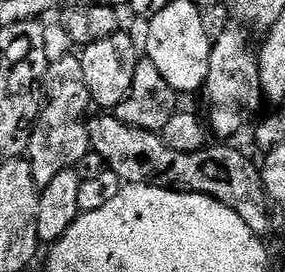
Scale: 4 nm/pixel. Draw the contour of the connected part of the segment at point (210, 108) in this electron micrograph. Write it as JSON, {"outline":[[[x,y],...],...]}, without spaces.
{"outline":[[[233,25],[227,31],[222,31],[213,40],[211,49],[211,59],[208,65],[207,81],[204,88],[204,96],[206,95],[206,115],[205,122],[208,124],[208,131],[211,136],[214,135],[215,140],[230,141],[233,135],[238,135],[242,131],[242,126],[253,117],[258,111],[258,106],[263,106],[264,96],[260,89],[260,73],[258,72],[258,56],[255,48],[250,48],[250,39],[245,35],[243,28]]]}

